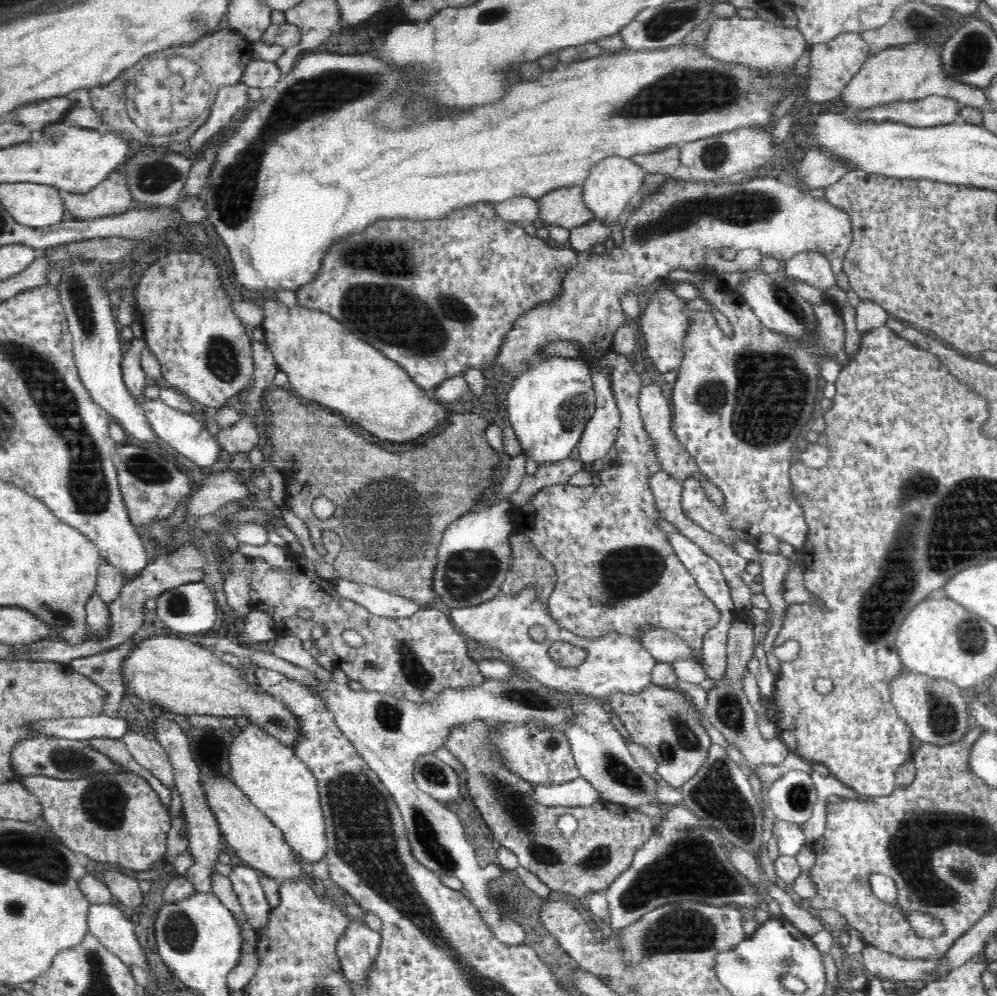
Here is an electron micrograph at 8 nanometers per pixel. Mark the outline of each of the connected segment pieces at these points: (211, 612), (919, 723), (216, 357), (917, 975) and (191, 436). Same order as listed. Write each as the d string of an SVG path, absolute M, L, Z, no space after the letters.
M204 582L184 584L157 598L156 618L176 633L208 634L218 625L217 601Z
M910 669L902 670L888 682L889 698L897 715L922 743L947 745L962 740L971 728L968 693L945 678L936 679Z
M171 252L160 257L144 270L137 284L137 313L143 328L146 346L161 365L161 376L172 388L184 393L203 410L224 407L231 396L242 392L255 370L251 336L246 336L246 325L234 314L230 298L220 280L220 270L214 262L202 258L202 253Z
M867 945L862 950L866 974L886 980L920 980L934 972L936 959L904 959Z
M140 398L140 403L148 422L150 422L152 431L156 433L160 440L168 443L172 448L184 454L186 458L189 458L200 467L212 466L212 464L218 462L220 445L218 445L217 438L210 435L200 416L174 410L159 398L154 400Z

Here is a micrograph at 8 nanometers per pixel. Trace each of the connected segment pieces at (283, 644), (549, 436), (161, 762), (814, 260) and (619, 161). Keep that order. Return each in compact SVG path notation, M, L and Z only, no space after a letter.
M296 636L276 637L272 652L292 664L300 664L300 667L309 670L315 676L324 676L324 672L329 672L317 664L310 651L303 648L302 640Z
M554 357L545 360L532 368L522 372L513 380L513 385L507 393L505 408L522 452L526 460L534 460L538 464L558 462L568 459L572 450L580 443L580 438L594 415L596 408L595 388L592 387L592 368L585 360L571 360L570 357Z
M135 725L128 726L126 734L121 738L130 754L140 766L158 778L158 781L168 789L175 788L175 773L168 753L158 742L150 742Z
M806 251L793 256L786 261L785 272L790 280L804 281L822 289L823 293L836 284L836 273L829 259L819 252Z
M609 156L591 168L590 174L582 184L584 204L592 210L594 218L610 226L614 246L620 246L623 241L619 218L624 214L629 200L638 192L646 174L647 172L631 158Z

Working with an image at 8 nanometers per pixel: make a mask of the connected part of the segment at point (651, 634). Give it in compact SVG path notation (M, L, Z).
M652 627L641 632L641 645L657 662L673 663L675 660L691 661L691 648L678 635Z

